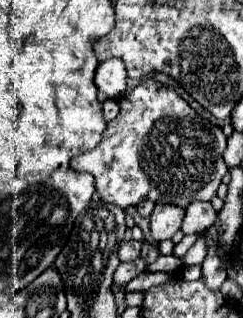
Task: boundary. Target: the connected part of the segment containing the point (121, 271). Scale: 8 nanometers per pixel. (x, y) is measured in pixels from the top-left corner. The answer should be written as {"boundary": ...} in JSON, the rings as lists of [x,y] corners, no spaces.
{"boundary":[[[139,257],[137,261],[131,261],[131,263],[121,263],[119,269],[115,271],[113,283],[119,285],[119,287],[123,287],[123,285],[127,285],[133,277],[137,277],[139,273],[143,273],[145,269],[147,269],[147,265],[145,265],[145,261],[143,261],[141,257]]]}

